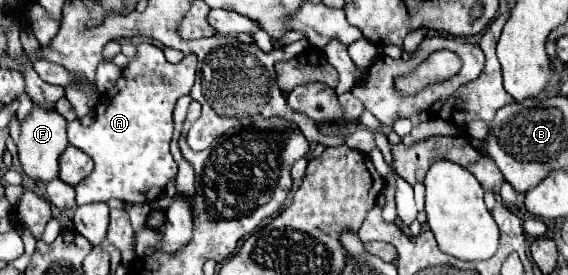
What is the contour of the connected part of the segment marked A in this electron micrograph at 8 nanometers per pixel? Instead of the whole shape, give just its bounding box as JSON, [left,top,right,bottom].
[67,43,196,205]

